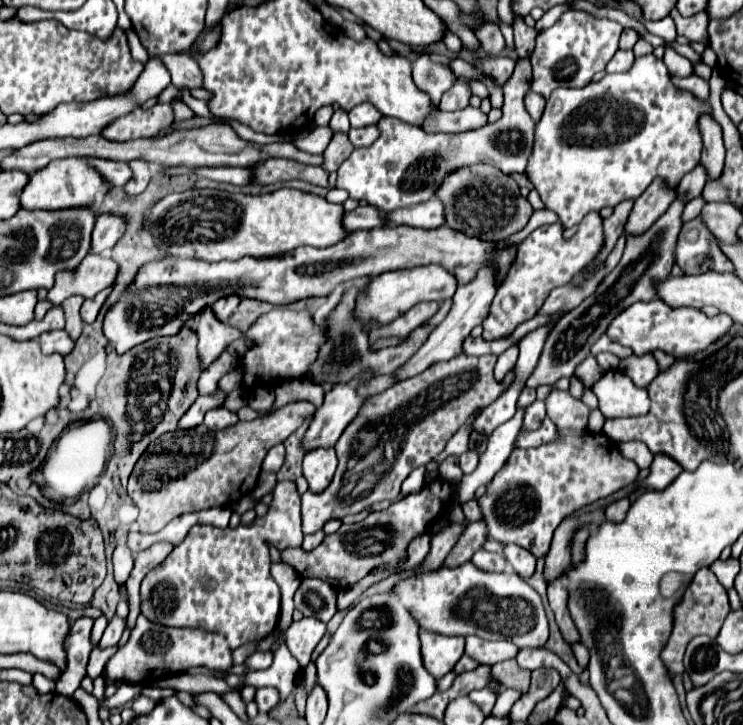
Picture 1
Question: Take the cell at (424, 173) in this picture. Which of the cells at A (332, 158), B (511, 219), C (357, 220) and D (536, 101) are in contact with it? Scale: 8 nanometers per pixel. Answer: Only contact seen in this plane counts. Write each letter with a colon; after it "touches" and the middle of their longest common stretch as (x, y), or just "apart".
A: touches (345, 160)
B: touches (467, 166)
C: touches (376, 208)
D: touches (526, 109)

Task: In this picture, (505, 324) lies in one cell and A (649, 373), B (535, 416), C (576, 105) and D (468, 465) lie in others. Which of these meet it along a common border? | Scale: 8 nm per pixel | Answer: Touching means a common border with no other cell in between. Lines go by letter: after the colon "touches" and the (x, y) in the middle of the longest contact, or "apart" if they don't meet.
A: apart
B: apart
C: touches (587, 214)
D: apart

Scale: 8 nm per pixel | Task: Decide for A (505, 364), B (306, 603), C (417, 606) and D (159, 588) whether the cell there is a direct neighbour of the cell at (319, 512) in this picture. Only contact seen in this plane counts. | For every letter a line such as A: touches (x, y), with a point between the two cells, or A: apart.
A: touches (493, 372)
B: apart
C: apart
D: touches (300, 516)

